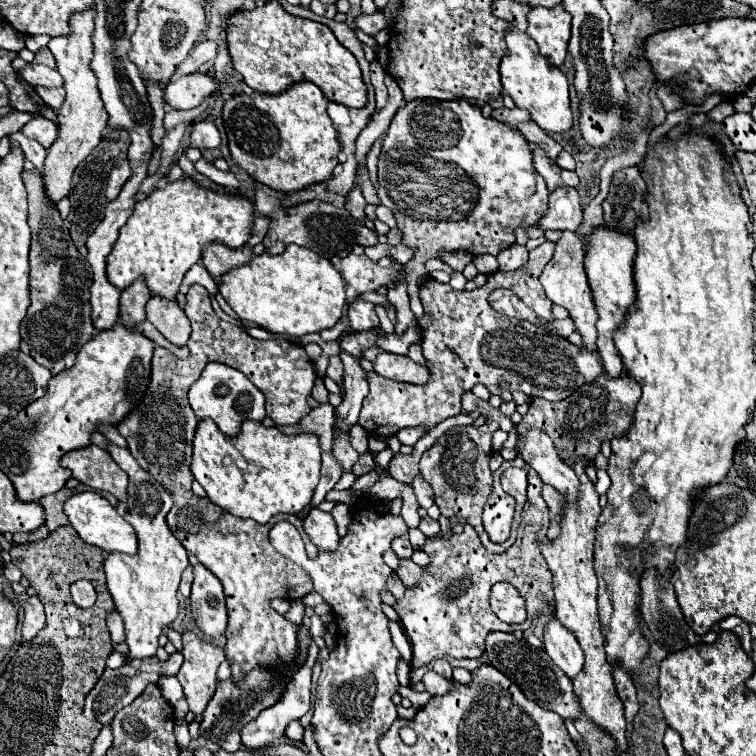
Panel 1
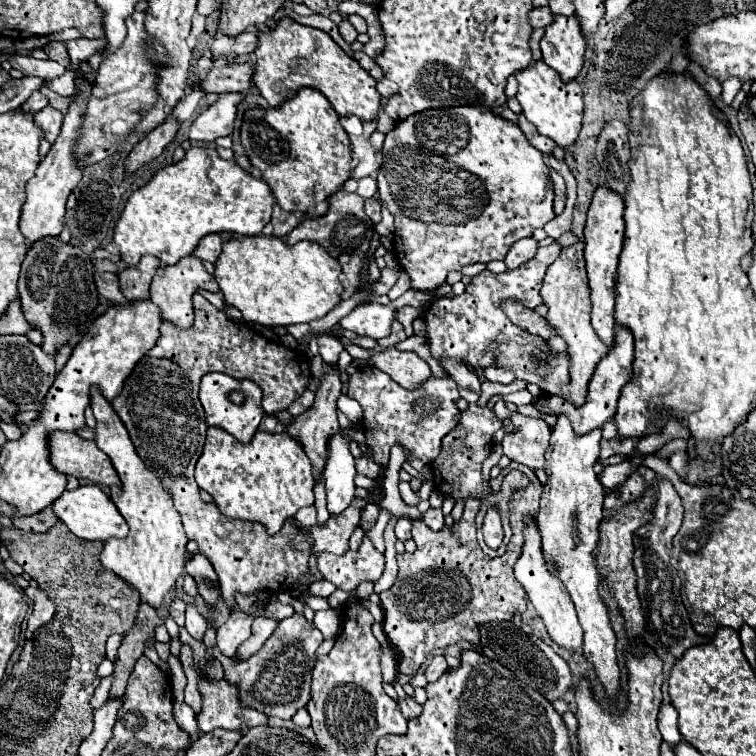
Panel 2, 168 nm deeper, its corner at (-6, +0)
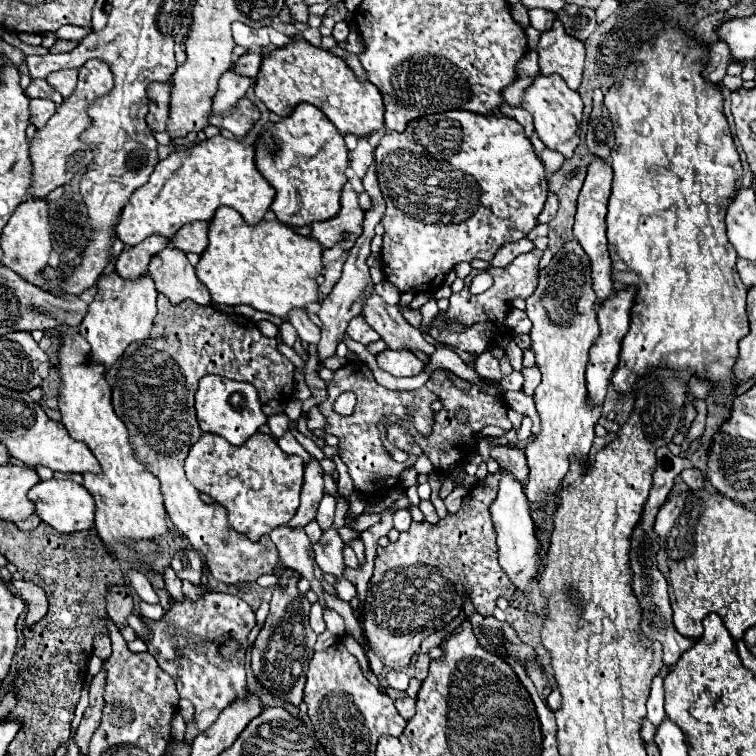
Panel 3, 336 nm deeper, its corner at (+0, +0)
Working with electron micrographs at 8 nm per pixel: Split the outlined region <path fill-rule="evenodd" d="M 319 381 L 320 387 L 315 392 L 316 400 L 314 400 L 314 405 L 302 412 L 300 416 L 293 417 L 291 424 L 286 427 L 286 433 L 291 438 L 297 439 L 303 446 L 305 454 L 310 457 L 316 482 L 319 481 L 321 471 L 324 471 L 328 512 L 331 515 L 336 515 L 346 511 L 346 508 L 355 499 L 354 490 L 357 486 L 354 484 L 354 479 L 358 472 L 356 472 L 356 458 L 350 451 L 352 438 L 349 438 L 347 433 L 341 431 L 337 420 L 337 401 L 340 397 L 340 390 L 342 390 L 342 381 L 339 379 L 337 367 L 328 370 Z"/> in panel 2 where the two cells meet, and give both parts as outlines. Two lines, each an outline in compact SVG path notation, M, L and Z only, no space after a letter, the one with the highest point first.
M335 366L332 367L332 370L328 370L325 376L319 381L320 387L315 392L316 400L314 400L314 405L305 412L302 412L300 416L293 417L291 424L286 427L287 435L297 439L301 443L301 446L303 446L305 454L310 457L316 482L319 481L319 474L325 469L326 465L327 437L335 434L335 432L341 431L339 421L337 420L336 409L338 397L340 397L340 390L342 390L342 381L339 379L337 367Z
M342 431L327 437L326 465L323 471L326 477L327 507L331 515L346 511L355 499L354 490L357 486L354 479L358 472L356 458L350 451L350 442L352 438Z

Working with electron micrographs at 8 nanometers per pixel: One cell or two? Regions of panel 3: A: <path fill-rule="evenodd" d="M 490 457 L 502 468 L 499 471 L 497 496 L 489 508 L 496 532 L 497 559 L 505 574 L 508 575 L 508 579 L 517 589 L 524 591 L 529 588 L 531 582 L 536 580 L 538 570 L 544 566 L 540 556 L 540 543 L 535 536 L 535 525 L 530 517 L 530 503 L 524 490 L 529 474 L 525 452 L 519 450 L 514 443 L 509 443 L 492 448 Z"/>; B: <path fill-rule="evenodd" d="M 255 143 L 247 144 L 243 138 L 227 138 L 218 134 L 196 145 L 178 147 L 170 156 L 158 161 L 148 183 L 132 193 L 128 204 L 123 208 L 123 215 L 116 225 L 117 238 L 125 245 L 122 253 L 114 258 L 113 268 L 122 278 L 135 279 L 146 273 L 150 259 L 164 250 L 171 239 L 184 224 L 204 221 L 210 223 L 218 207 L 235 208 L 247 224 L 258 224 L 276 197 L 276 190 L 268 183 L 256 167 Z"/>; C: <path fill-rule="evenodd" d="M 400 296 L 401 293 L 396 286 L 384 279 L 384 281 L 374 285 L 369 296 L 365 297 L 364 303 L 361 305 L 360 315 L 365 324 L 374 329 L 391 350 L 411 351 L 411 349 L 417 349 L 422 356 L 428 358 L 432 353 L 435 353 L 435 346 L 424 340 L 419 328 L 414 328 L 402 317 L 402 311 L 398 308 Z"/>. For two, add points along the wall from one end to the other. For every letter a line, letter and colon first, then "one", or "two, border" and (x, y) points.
A: two, border (502, 468), (508, 468), (524, 485)
B: two, border (170, 239), (156, 233), (125, 248)
C: two, border (373, 290), (389, 305), (394, 304), (397, 306)

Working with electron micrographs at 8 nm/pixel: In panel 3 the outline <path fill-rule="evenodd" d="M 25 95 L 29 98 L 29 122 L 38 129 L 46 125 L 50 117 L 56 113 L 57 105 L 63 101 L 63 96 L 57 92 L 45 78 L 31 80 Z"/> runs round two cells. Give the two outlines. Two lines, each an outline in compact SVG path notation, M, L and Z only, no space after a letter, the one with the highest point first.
M34 78L31 80L31 84L28 86L28 89L25 90L25 95L29 99L34 98L49 98L57 105L60 105L63 101L63 96L57 92L45 78Z
M49 98L29 99L29 122L38 129L46 125L50 117L56 113L57 104Z

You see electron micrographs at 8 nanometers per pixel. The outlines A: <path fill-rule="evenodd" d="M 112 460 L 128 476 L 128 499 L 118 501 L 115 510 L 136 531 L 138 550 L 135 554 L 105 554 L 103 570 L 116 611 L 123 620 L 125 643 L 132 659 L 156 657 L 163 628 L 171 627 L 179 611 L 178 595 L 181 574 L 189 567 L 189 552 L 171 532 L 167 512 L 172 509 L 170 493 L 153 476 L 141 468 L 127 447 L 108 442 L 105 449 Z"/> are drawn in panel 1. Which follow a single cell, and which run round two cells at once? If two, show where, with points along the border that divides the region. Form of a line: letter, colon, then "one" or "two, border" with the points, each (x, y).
A: one

